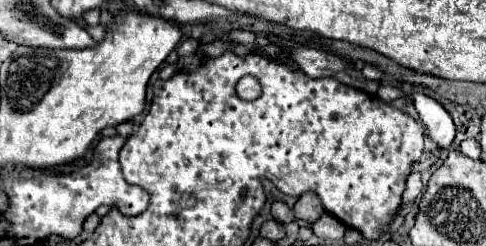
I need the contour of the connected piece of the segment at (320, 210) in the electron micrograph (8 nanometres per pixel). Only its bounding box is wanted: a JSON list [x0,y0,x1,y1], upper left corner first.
[278,192,324,224]

